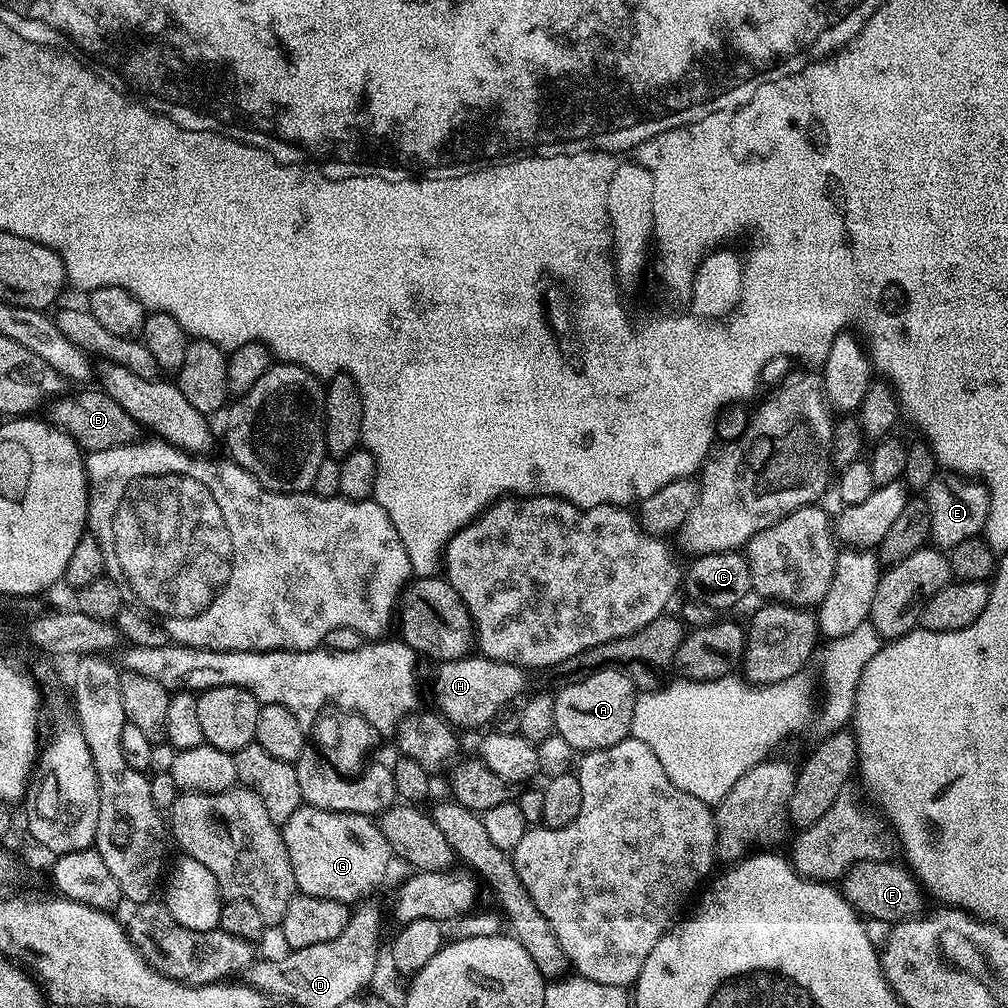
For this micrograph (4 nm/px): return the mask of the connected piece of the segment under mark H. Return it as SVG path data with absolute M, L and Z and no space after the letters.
M469 654L461 660L443 661L437 668L440 669L436 672L435 707L456 730L491 725L502 706L519 701L529 691L529 673L525 669L510 662L491 660L489 656Z

